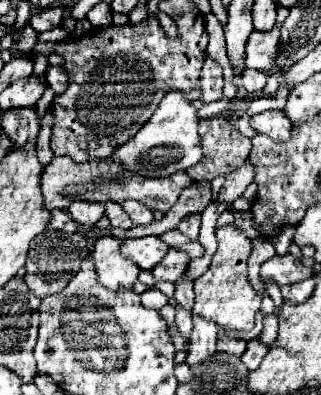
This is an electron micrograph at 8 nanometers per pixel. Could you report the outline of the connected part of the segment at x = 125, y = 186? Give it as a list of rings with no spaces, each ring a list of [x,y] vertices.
[[[55,156],[51,164],[43,168],[41,174],[41,192],[43,192],[43,208],[53,210],[61,208],[65,210],[73,200],[89,200],[89,202],[119,202],[125,200],[137,200],[145,204],[149,210],[161,210],[167,212],[179,198],[181,190],[189,188],[193,184],[191,176],[187,172],[177,172],[169,178],[143,178],[139,174],[133,174],[129,170],[123,170],[121,164],[113,162],[111,158],[97,158],[83,164],[73,162],[69,156]]]

